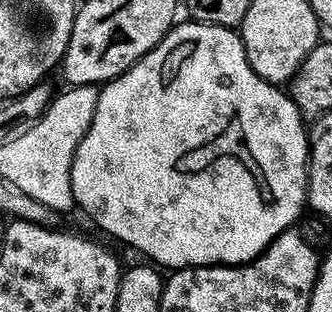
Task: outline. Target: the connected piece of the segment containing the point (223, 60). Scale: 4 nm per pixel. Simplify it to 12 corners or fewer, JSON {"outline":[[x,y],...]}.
{"outline":[[229,26],[98,91],[72,192],[159,267],[254,261],[308,126]]}

